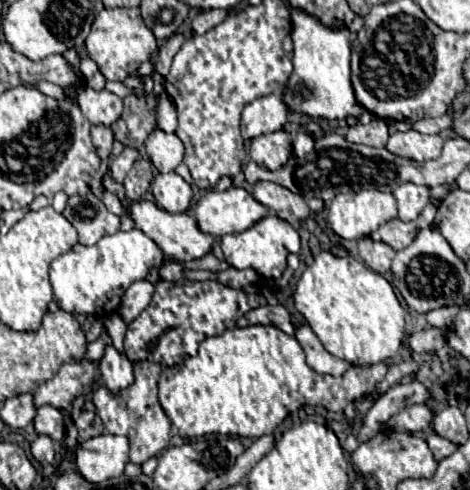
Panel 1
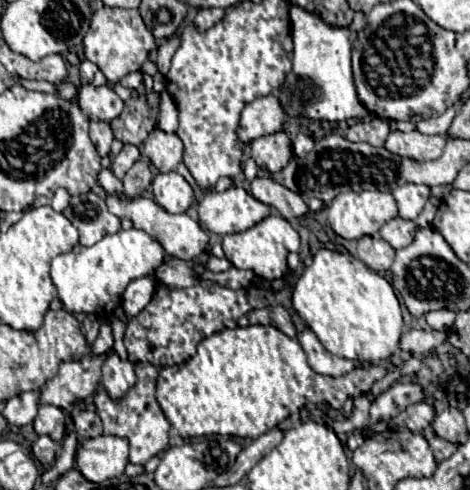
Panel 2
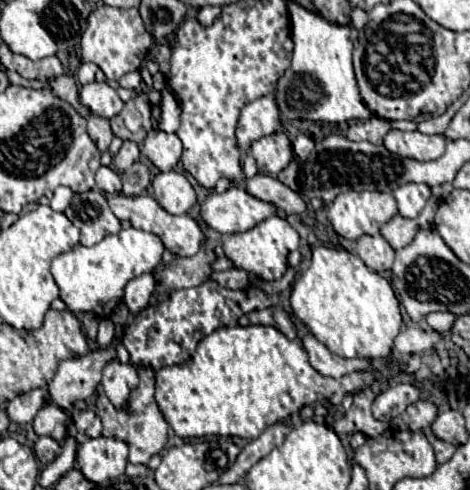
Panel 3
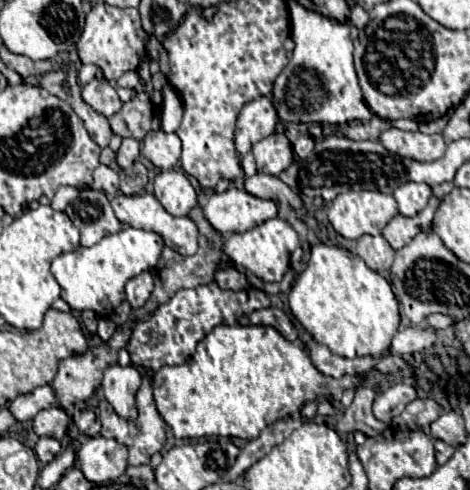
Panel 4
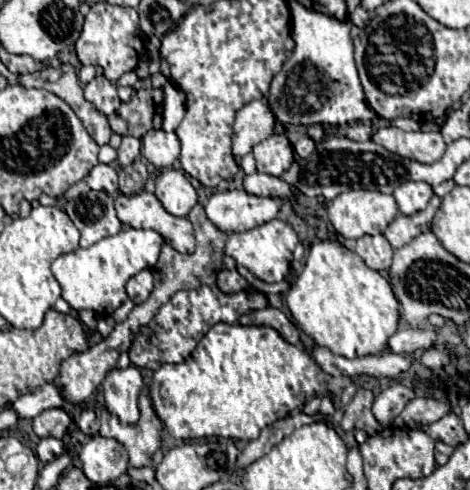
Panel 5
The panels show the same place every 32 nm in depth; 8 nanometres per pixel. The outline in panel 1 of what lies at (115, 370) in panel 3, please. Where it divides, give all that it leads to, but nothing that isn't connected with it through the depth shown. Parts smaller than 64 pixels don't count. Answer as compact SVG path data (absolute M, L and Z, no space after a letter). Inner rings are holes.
M114 346L106 348L106 354L100 362L100 372L102 372L102 384L112 394L120 394L124 388L128 388L134 382L132 362L124 358Z

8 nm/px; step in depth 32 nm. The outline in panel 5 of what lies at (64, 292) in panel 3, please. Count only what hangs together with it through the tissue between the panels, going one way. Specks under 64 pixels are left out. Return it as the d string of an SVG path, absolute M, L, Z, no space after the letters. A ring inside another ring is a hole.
M122 230L116 236L108 236L90 248L78 248L70 254L62 254L52 262L52 272L62 286L62 298L74 310L94 310L98 316L110 316L126 300L126 282L140 270L152 268L160 256L164 240L154 230Z

